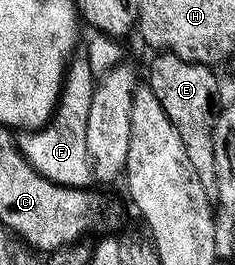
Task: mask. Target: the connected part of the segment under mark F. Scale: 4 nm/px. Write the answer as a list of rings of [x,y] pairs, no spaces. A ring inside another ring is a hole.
[[[85,56],[71,57],[62,84],[62,96],[53,118],[38,130],[23,133],[20,138],[22,155],[40,171],[43,176],[61,186],[85,187],[92,178],[92,166],[85,148],[85,125],[91,107],[96,79]]]

